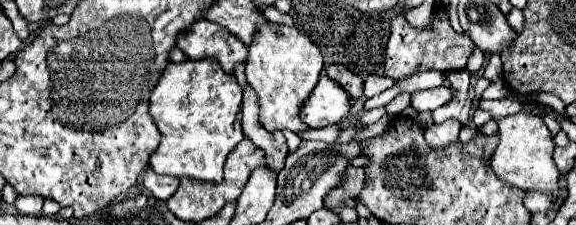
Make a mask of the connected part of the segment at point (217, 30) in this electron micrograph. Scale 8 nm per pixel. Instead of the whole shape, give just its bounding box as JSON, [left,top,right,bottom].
[177,20,249,74]

